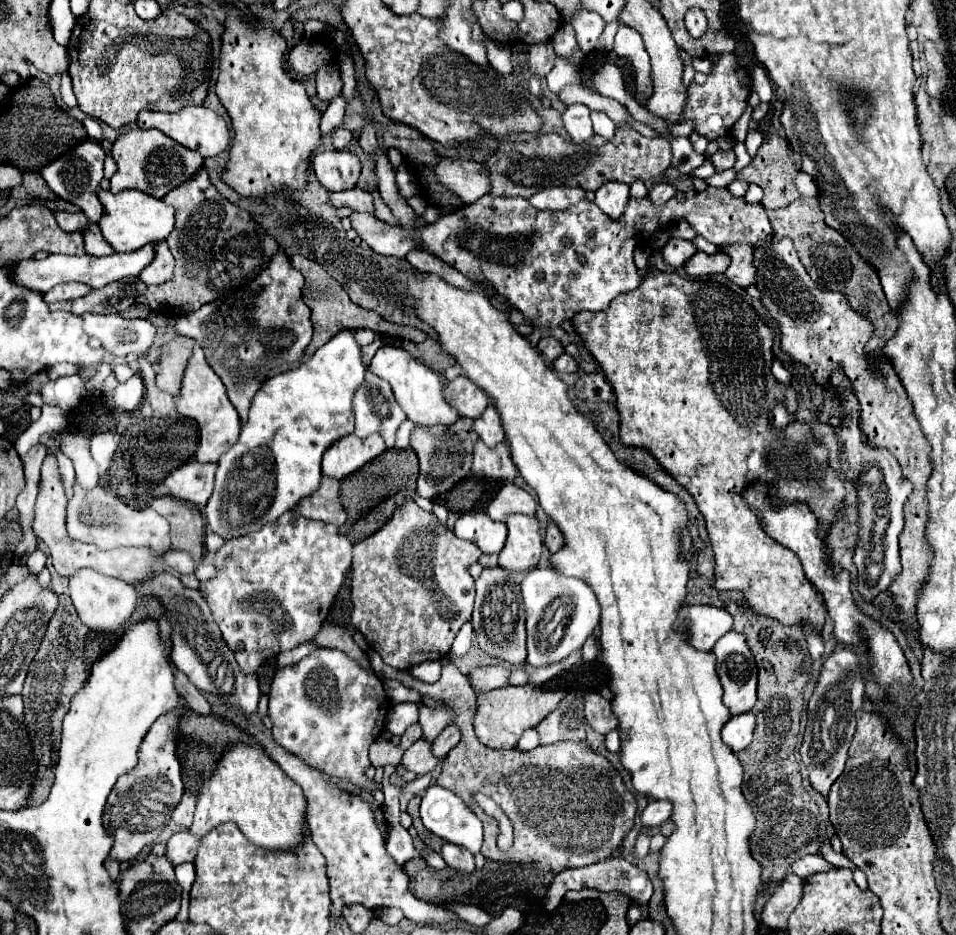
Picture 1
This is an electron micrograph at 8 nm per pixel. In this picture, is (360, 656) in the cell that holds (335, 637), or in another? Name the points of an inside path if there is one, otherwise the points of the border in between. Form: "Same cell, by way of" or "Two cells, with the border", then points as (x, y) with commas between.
Same cell, by way of (348, 645)

